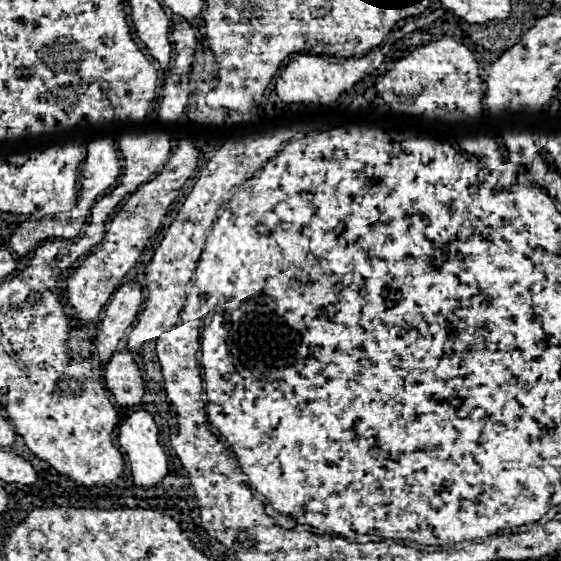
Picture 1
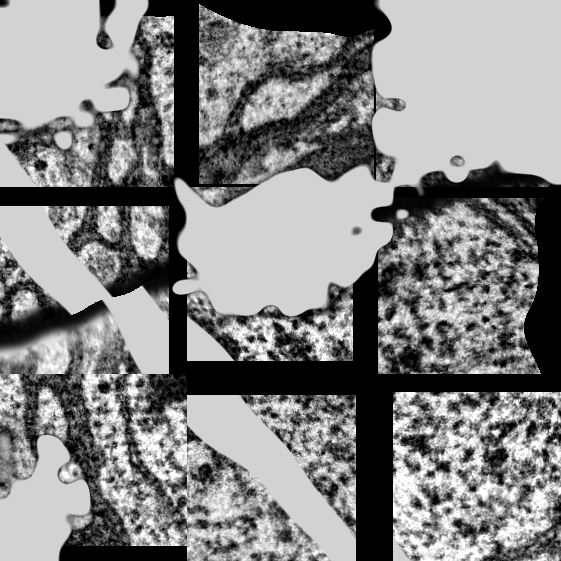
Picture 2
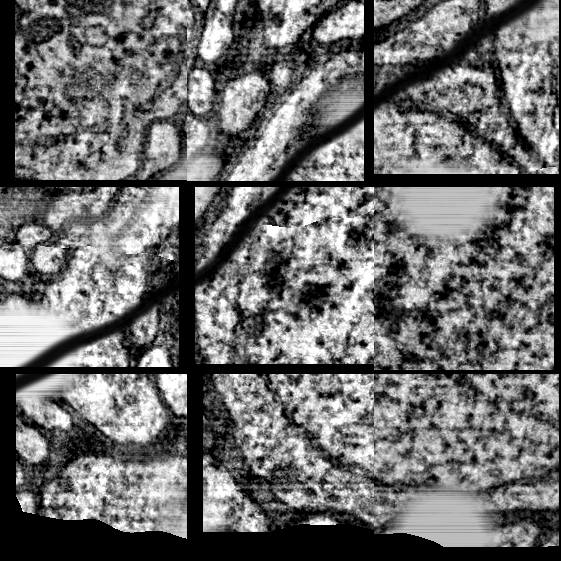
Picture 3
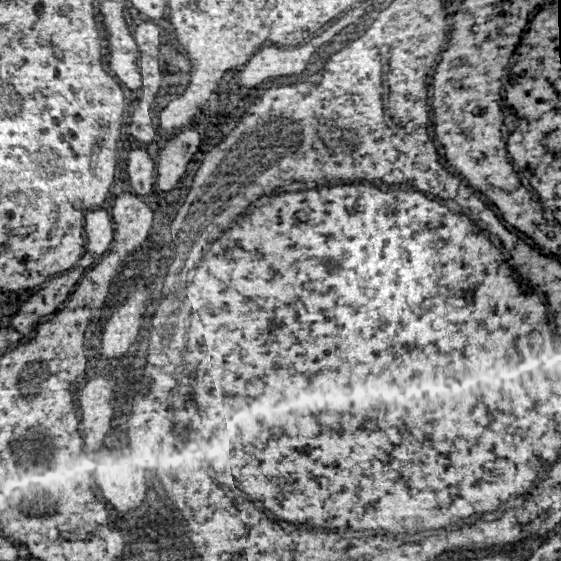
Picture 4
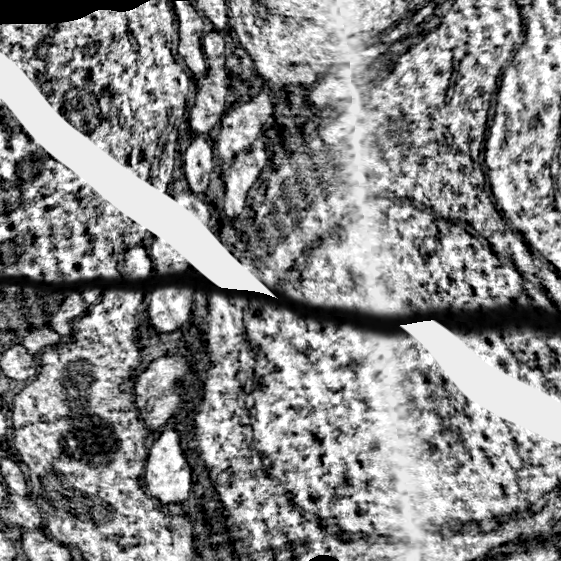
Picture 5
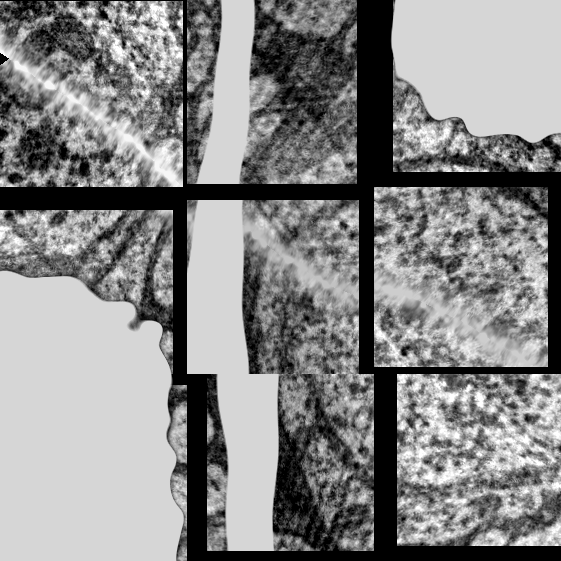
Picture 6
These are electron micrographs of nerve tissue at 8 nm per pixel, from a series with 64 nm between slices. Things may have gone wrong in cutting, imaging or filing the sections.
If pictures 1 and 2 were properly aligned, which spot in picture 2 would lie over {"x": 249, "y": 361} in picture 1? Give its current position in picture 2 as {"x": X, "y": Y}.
{"x": 166, "y": 402}

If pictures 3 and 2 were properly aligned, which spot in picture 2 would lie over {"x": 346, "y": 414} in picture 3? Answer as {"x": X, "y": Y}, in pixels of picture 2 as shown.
{"x": 222, "y": 538}

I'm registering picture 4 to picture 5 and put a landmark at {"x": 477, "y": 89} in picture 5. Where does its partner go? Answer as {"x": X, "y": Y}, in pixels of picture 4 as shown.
{"x": 412, "y": 88}

